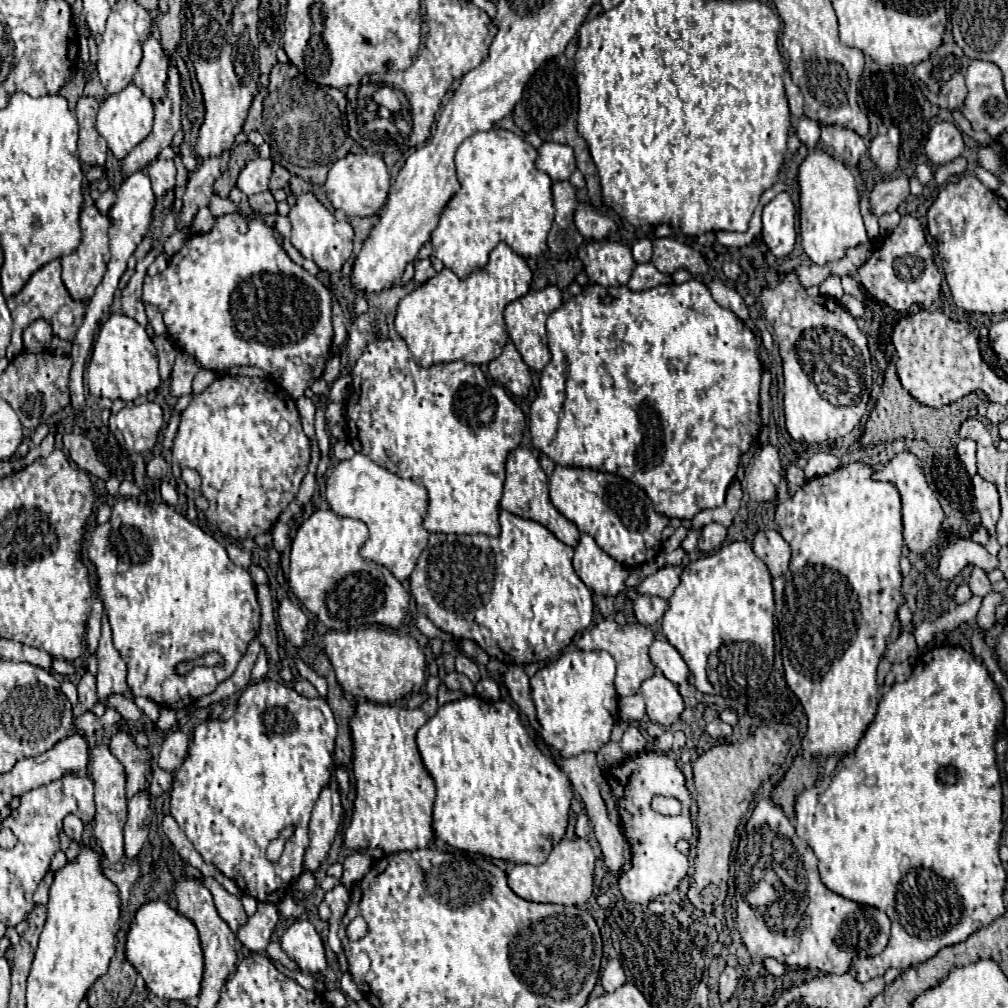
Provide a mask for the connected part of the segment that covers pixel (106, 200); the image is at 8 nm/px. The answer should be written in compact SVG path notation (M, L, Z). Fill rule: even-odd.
M110 188L110 190L106 190L106 192L96 200L96 206L98 206L100 212L106 214L106 212L112 208L114 202L116 202L116 188Z

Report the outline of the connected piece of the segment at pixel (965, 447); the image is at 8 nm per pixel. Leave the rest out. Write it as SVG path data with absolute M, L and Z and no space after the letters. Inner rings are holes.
M960 440L958 442L958 456L964 462L970 476L976 474L976 442L974 440Z

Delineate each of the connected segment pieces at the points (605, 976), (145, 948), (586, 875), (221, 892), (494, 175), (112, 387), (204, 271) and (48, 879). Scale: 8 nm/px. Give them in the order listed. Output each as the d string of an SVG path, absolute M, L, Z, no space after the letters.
M618 958L610 960L602 972L602 986L606 992L614 992L616 988L620 988L626 982L626 974L622 970L622 964Z
M154 900L138 908L128 932L126 956L144 978L148 990L154 992L160 1000L182 1002L186 998L198 996L204 968L198 930L186 916L172 910L166 902Z
M562 838L544 864L516 864L508 872L508 886L524 900L530 902L552 902L564 906L582 906L592 896L592 872L594 872L594 850L582 838Z
M204 878L202 882L212 892L214 904L216 904L218 914L222 916L222 920L232 928L232 932L238 932L238 928L248 922L248 916L246 916L246 912L242 908L240 898L228 894L214 878Z
M502 128L476 132L460 144L456 152L456 172L462 188L442 212L430 242L434 248L434 256L440 258L444 266L450 268L462 280L468 278L476 268L482 268L488 262L488 254L498 242L506 242L516 254L524 258L536 258L544 254L546 236L554 222L552 180L548 174L536 168L536 156L538 156L538 150L532 144L528 144L524 138L516 136L514 132L508 132Z
M112 314L100 328L94 344L92 358L88 362L88 388L94 396L106 396L110 400L122 398L124 402L146 396L162 384L158 374L156 348L142 324L124 314Z
M226 214L222 218L216 220L214 228L206 234L192 234L184 248L180 252L176 252L170 262L168 268L164 272L158 272L156 276L148 276L144 278L144 292L142 292L142 300L144 304L154 304L160 308L162 316L164 316L164 324L170 332L170 336L174 338L176 346L184 352L188 352L190 356L194 356L202 368L208 368L212 372L228 372L232 366L258 366L270 374L276 374L280 378L280 386L296 400L300 396L304 396L304 390L310 388L324 372L326 360L330 356L330 344L332 344L332 306L330 306L330 298L328 298L328 290L326 286L312 276L310 272L306 272L302 266L294 264L290 260L290 256L284 252L284 248L276 242L272 228L262 222L262 220L246 220L240 214Z
M47 871L44 879L40 882L36 892L33 895L34 905L42 904L46 906L49 899L49 888L53 881L53 874Z

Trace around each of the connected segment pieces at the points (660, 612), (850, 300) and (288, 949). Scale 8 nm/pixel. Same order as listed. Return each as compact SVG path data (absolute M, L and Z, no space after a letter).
M640 596L634 600L634 616L640 624L656 624L668 610L668 600L660 596Z
M842 296L842 298L840 298L840 304L842 304L854 318L864 316L864 302L862 302L862 300L858 300L858 298L854 298L854 296Z
M296 920L282 936L282 950L294 960L302 972L322 972L326 970L324 942L316 928L308 920Z

